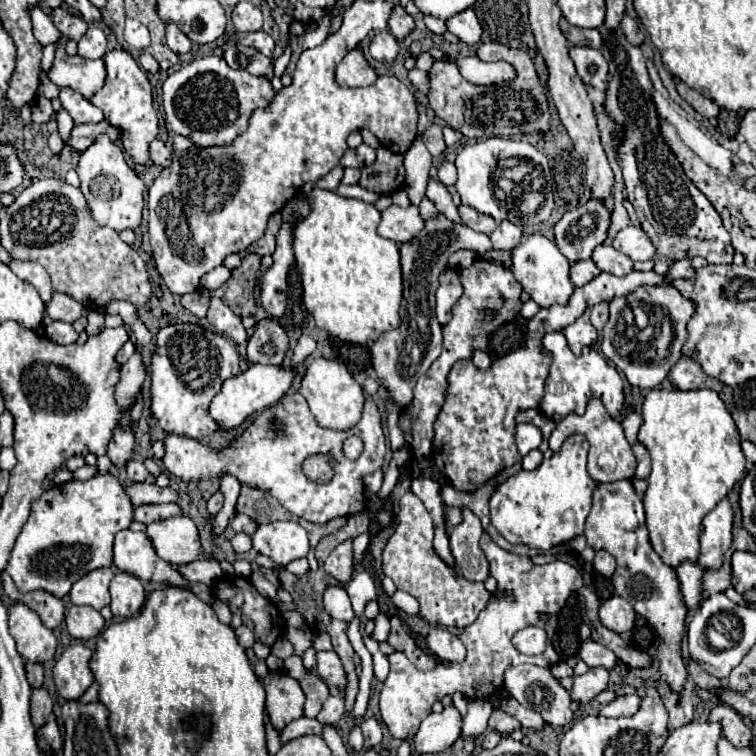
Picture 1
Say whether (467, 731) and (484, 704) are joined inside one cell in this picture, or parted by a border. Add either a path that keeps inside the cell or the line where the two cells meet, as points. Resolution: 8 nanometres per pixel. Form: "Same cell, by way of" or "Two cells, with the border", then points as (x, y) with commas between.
Same cell, by way of (479, 718)

